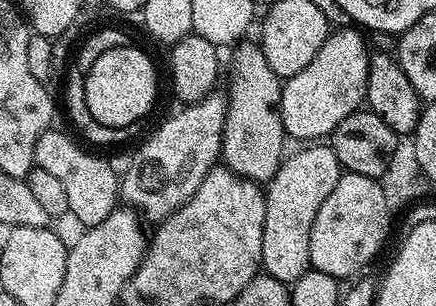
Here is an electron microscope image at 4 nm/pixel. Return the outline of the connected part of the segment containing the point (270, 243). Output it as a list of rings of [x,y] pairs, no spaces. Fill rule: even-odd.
[[[304,145],[301,147],[304,147],[301,151],[296,151],[293,155],[291,152],[291,154],[281,162],[278,173],[274,173],[274,177],[267,183],[264,192],[264,200],[266,201],[266,221],[262,225],[262,271],[287,285],[290,285],[294,281],[298,281],[298,277],[302,277],[302,273],[306,273],[310,270],[310,229],[314,225],[314,217],[318,217],[318,209],[322,209],[322,201],[326,201],[326,197],[330,197],[330,193],[334,193],[334,185],[338,185],[338,181],[342,174],[340,162],[338,161],[338,157],[332,152],[331,146]]]

